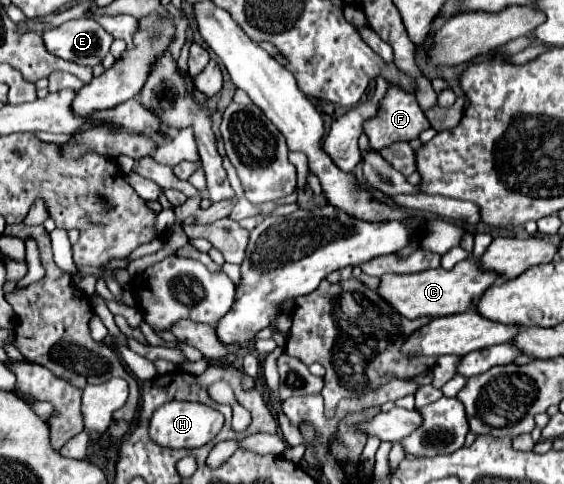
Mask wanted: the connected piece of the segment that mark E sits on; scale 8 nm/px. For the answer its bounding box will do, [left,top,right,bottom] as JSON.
[41,16,113,66]

